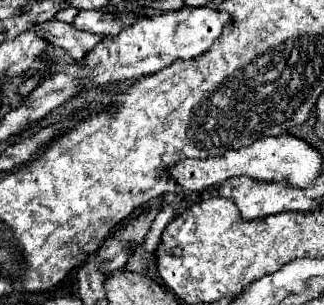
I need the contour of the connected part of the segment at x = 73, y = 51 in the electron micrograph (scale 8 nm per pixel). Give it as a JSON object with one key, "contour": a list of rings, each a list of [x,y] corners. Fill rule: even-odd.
{"contour":[[[56,18],[48,20],[48,22],[32,24],[32,30],[40,38],[44,38],[48,44],[64,48],[76,62],[80,62],[102,38],[100,34],[86,34],[86,32],[74,28],[72,24],[60,22]]]}

